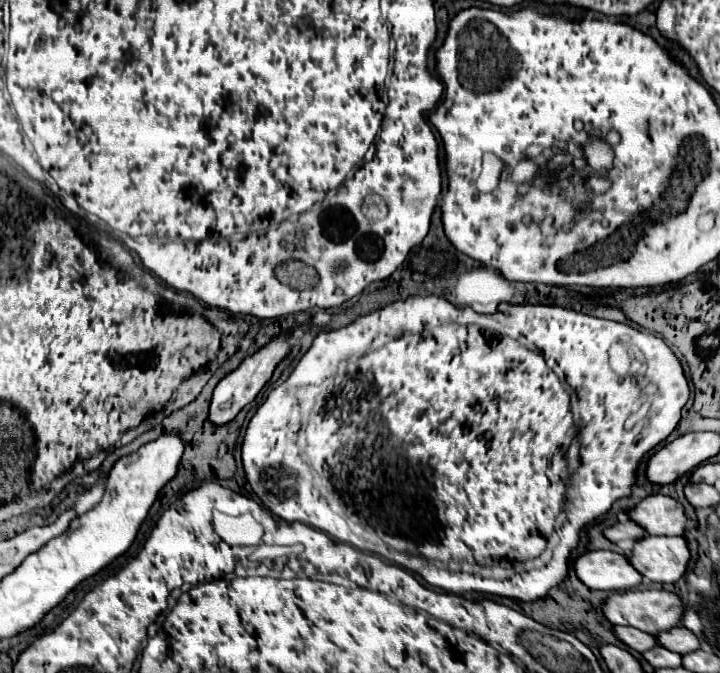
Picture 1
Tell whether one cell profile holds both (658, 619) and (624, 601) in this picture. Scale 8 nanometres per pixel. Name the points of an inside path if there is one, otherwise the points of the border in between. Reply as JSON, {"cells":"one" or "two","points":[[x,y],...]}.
{"cells":"one","points":[[658,618]]}

